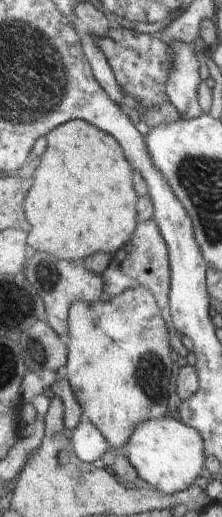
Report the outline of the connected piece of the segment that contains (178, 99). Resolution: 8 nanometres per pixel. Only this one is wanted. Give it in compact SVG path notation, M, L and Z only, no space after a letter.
M173 42L169 45L174 51L174 62L165 86L167 101L175 106L175 109L179 112L180 119L190 120L199 117L203 115L203 111L197 102L197 87L201 82L198 70L202 61L198 50L195 46L183 42Z

